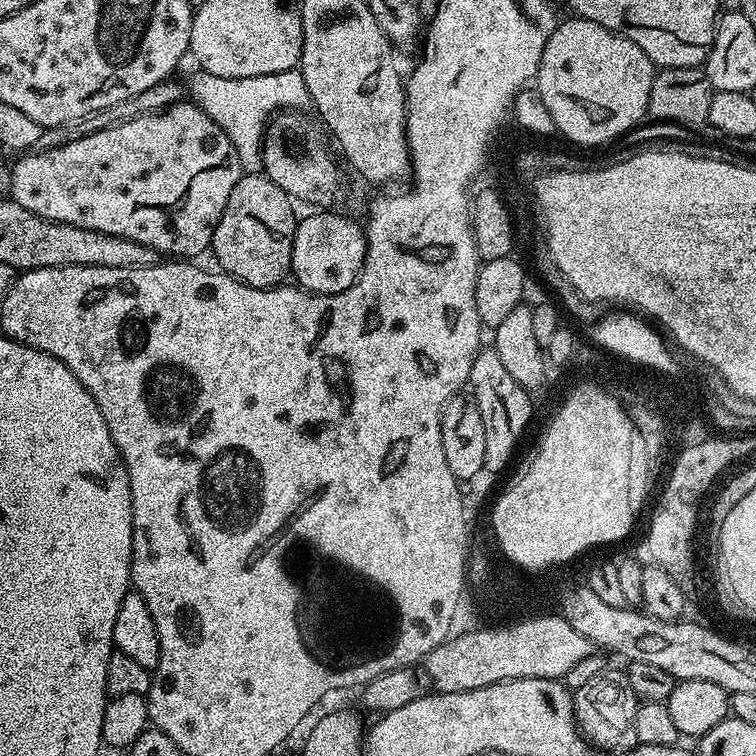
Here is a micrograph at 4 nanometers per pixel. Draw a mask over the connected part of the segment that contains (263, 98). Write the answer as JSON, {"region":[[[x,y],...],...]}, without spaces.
{"region":[[[299,67],[282,74],[262,74],[254,78],[218,78],[202,71],[197,71],[195,75],[191,99],[211,120],[222,126],[226,138],[234,142],[234,150],[238,150],[241,169],[248,174],[261,171],[264,163],[264,130],[268,121],[281,110],[304,110],[312,102],[306,90],[306,78]]]}

